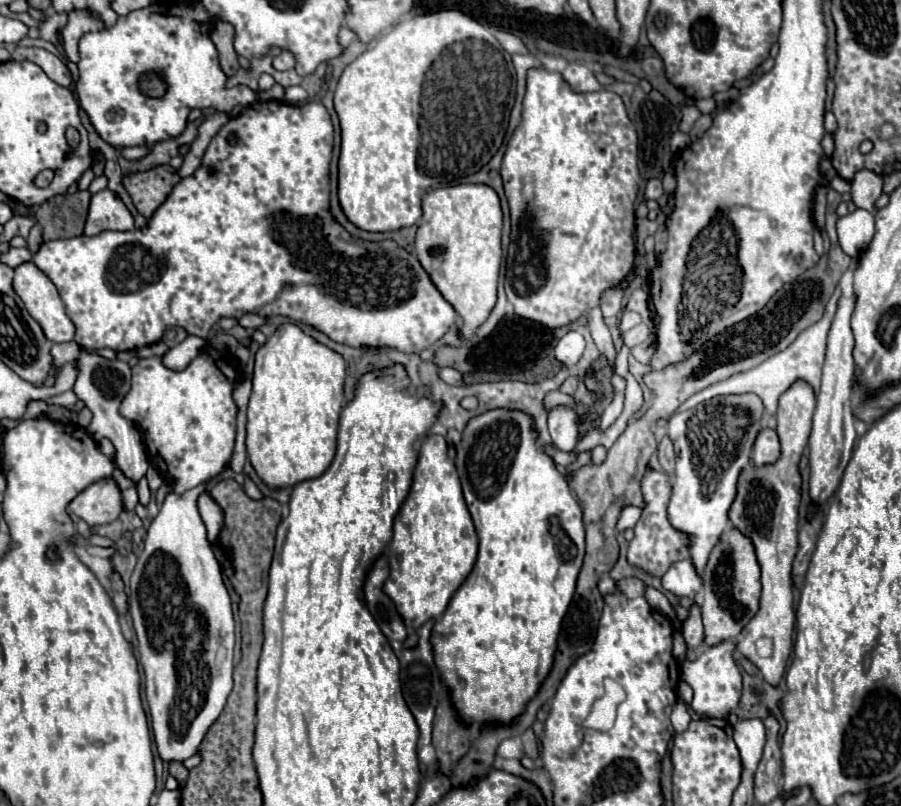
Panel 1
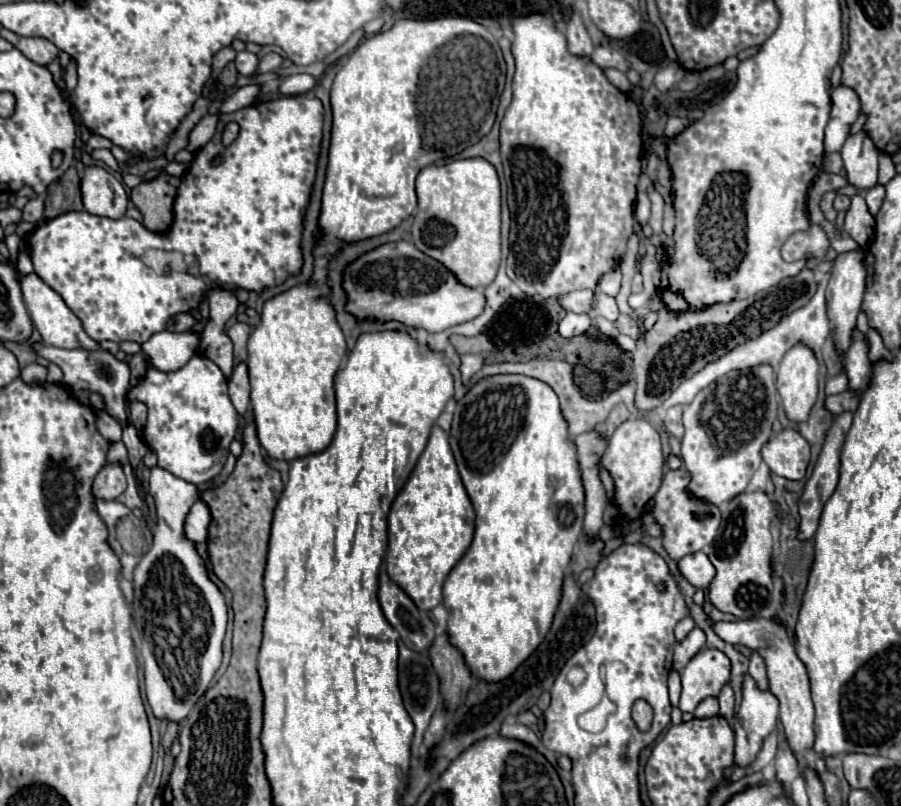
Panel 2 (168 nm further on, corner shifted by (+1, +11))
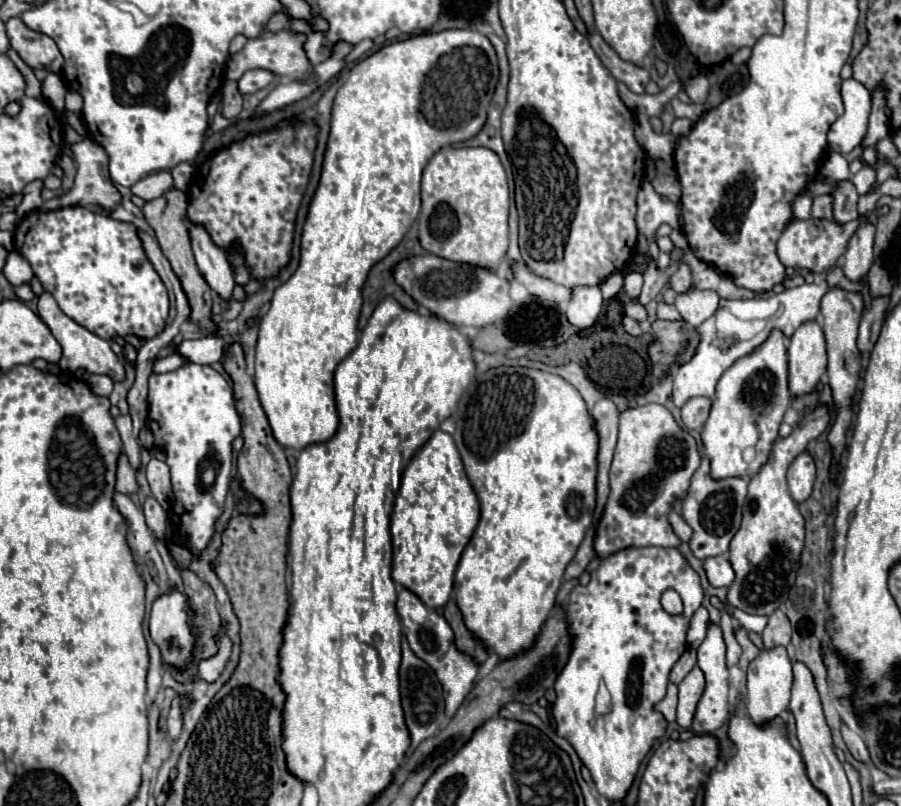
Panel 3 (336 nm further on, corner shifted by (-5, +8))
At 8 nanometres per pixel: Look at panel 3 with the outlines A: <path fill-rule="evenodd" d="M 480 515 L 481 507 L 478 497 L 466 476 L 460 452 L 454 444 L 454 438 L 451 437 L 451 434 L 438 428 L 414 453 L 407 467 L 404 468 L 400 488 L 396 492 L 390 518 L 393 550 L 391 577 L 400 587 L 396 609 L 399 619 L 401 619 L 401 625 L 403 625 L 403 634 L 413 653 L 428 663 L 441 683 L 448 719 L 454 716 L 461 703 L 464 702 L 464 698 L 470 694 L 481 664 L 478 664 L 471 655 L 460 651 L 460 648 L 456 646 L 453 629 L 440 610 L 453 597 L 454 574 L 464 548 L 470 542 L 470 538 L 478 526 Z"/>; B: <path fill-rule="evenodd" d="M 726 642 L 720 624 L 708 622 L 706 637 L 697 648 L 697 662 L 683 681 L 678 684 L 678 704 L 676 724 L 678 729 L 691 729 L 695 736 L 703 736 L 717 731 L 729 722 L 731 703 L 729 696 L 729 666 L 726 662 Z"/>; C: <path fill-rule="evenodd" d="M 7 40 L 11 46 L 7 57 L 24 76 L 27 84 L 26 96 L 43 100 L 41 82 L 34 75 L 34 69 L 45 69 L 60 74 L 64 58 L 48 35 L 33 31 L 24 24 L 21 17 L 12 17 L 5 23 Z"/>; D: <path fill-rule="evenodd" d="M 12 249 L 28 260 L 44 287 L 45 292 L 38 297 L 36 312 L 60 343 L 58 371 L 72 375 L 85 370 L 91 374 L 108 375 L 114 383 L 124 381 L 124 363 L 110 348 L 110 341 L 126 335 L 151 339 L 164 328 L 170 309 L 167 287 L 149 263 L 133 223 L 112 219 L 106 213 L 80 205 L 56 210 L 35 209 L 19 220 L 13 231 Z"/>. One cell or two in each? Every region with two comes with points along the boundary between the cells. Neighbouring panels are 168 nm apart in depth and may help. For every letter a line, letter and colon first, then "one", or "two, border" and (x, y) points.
A: two, border (400, 588), (404, 587), (411, 590), (428, 607), (439, 610)
B: two, border (696, 666), (703, 674), (704, 687), (692, 715), (691, 728)
C: two, border (11, 49), (21, 59), (32, 70)
D: two, border (45, 292), (53, 298), (65, 314), (109, 342)

